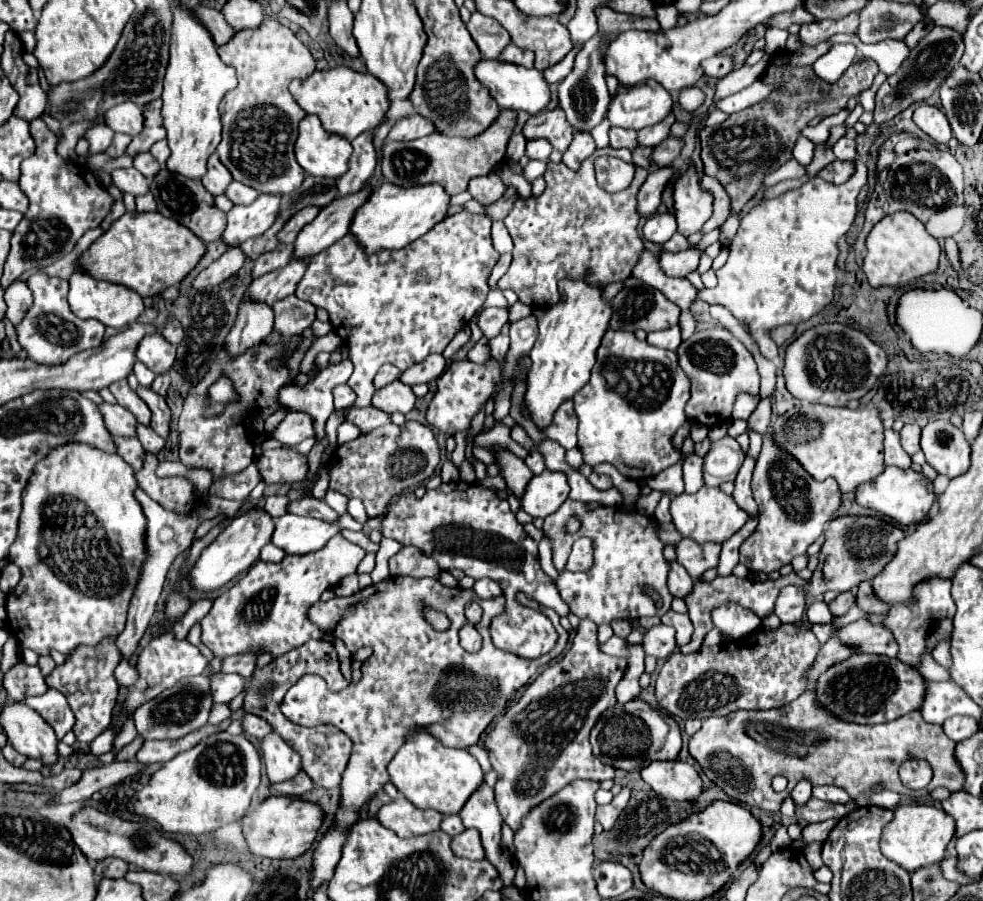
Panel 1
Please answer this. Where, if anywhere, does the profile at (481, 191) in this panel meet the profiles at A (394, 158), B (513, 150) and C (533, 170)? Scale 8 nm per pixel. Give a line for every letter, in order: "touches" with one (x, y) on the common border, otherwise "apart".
A: touches (479, 177)
B: apart
C: apart

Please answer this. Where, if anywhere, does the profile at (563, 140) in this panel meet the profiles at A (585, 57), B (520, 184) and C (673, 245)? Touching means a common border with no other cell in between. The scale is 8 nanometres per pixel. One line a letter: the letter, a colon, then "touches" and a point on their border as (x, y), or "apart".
A: touches (566, 118)
B: apart
C: apart

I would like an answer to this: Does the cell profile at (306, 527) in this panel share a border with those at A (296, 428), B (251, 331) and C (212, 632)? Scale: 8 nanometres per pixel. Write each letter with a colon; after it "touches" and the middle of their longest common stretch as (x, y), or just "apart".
A: apart
B: apart
C: touches (314, 551)

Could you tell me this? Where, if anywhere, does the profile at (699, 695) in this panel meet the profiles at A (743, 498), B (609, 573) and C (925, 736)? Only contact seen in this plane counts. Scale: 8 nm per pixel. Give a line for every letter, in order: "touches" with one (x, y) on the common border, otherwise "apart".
A: apart
B: apart
C: touches (756, 709)

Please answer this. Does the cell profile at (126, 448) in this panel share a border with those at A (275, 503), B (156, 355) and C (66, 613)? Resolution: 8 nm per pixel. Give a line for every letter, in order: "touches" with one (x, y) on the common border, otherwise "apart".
A: apart
B: apart
C: touches (126, 462)

